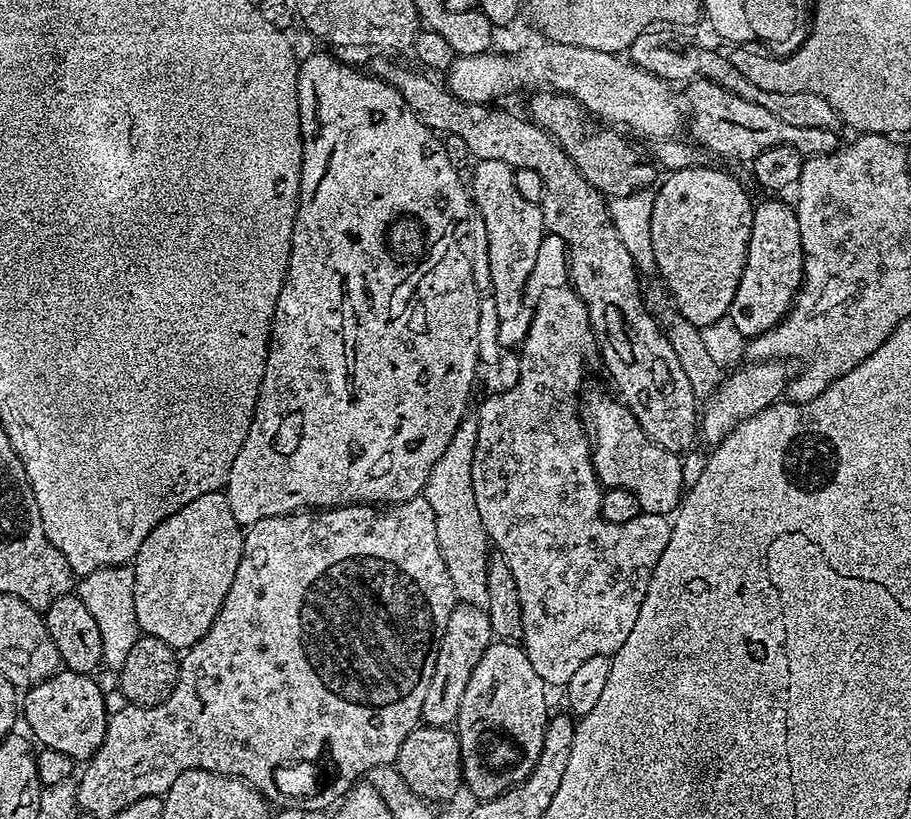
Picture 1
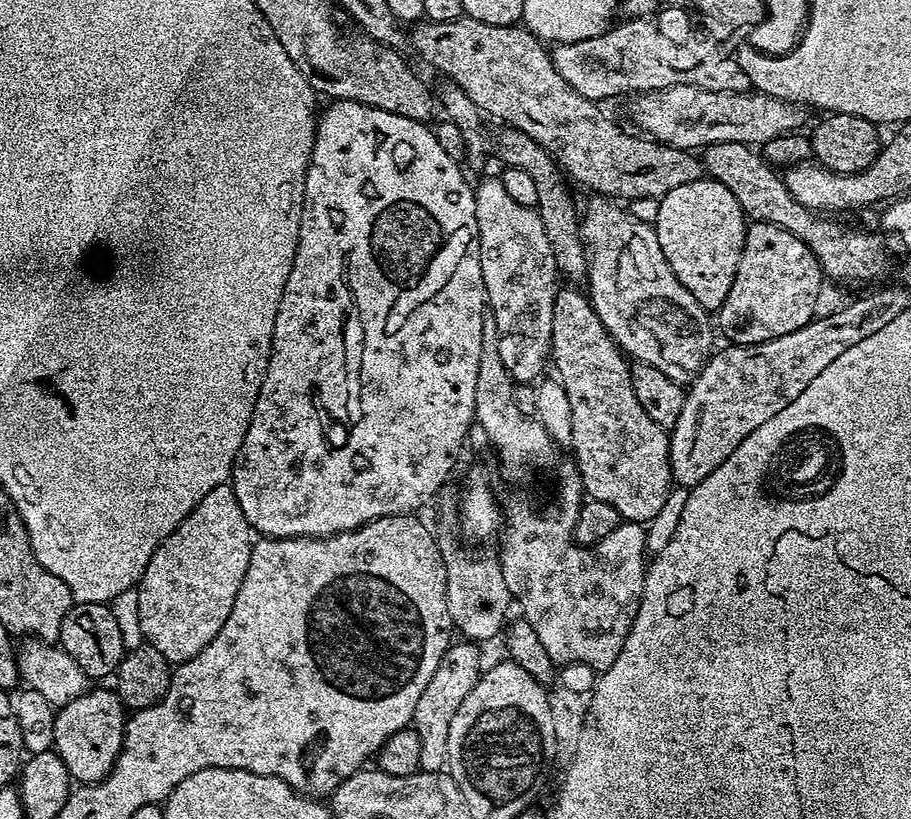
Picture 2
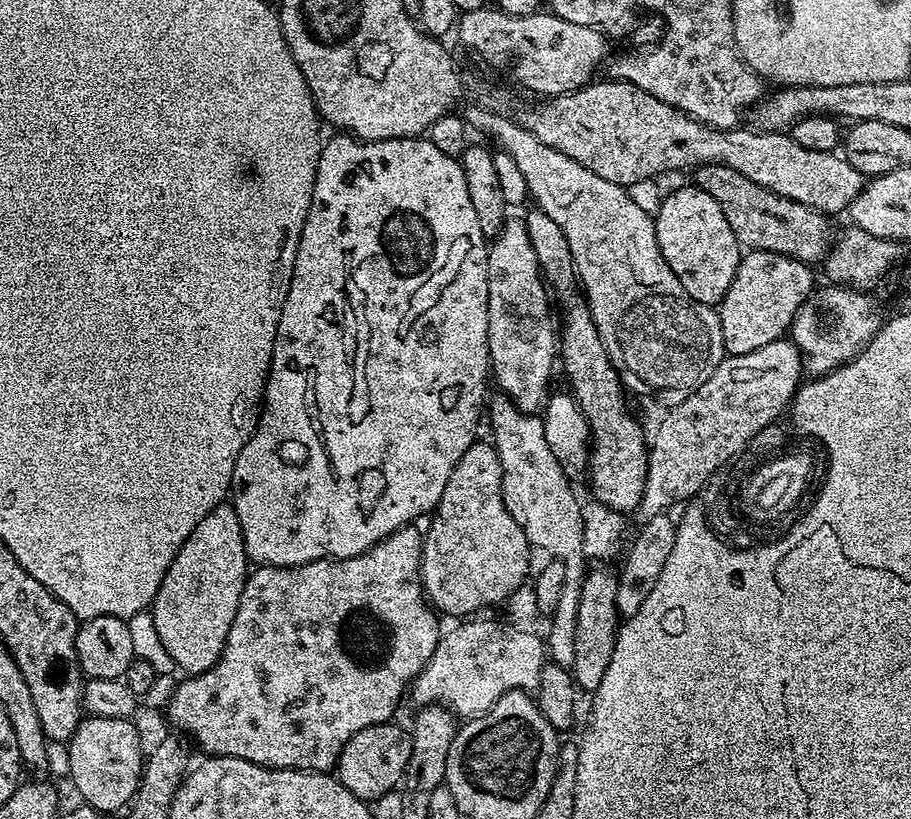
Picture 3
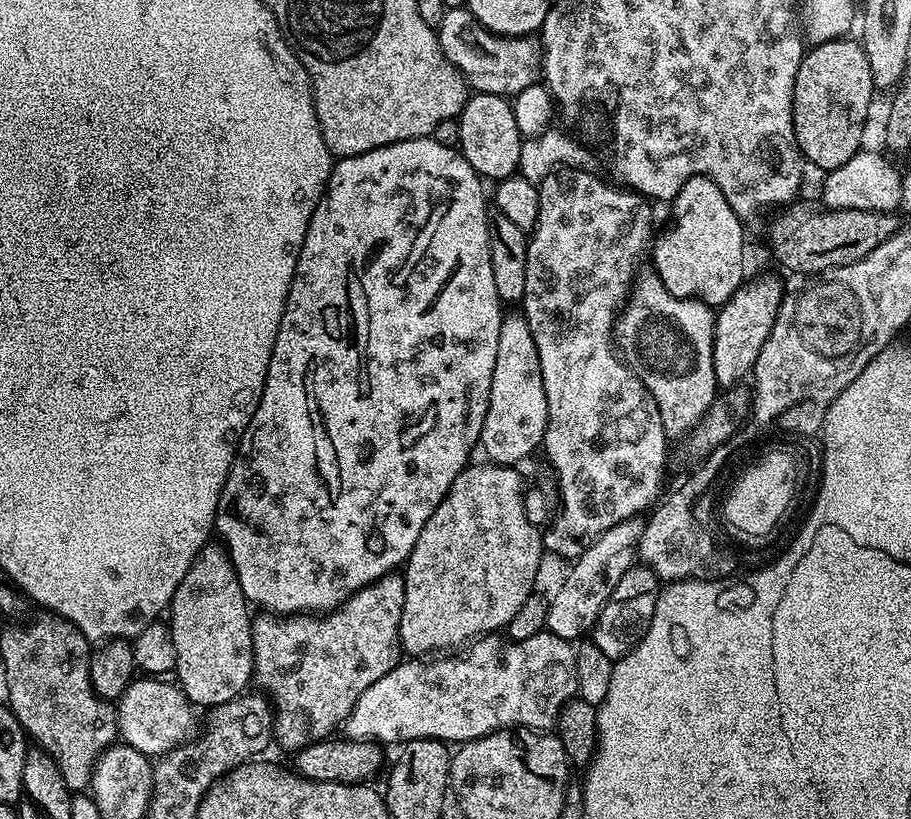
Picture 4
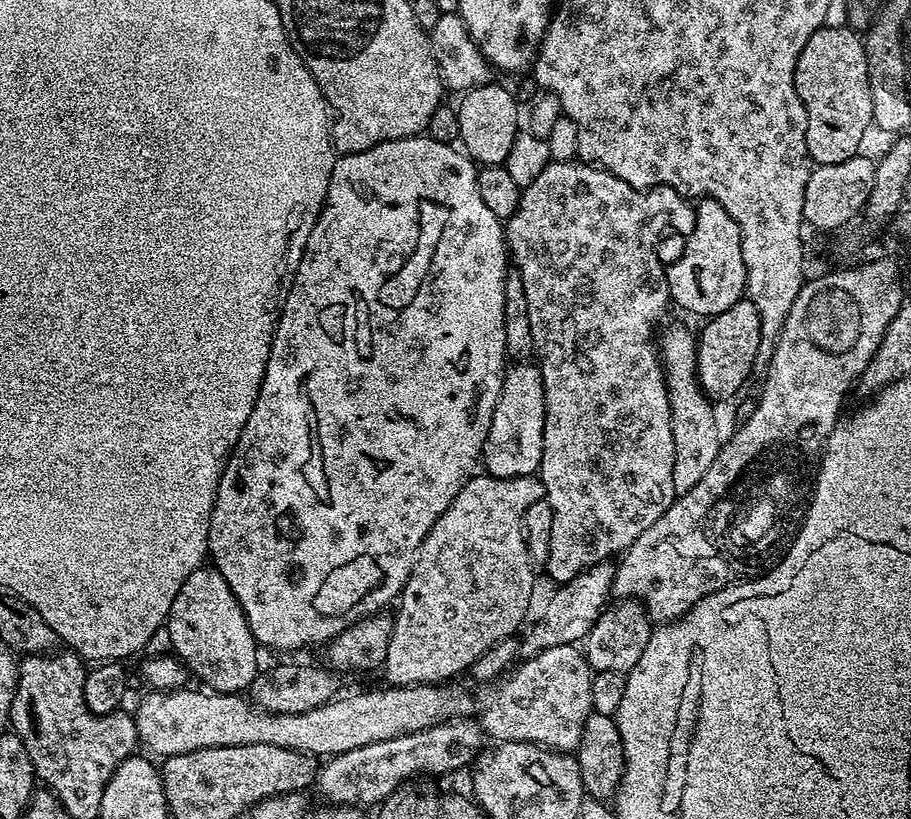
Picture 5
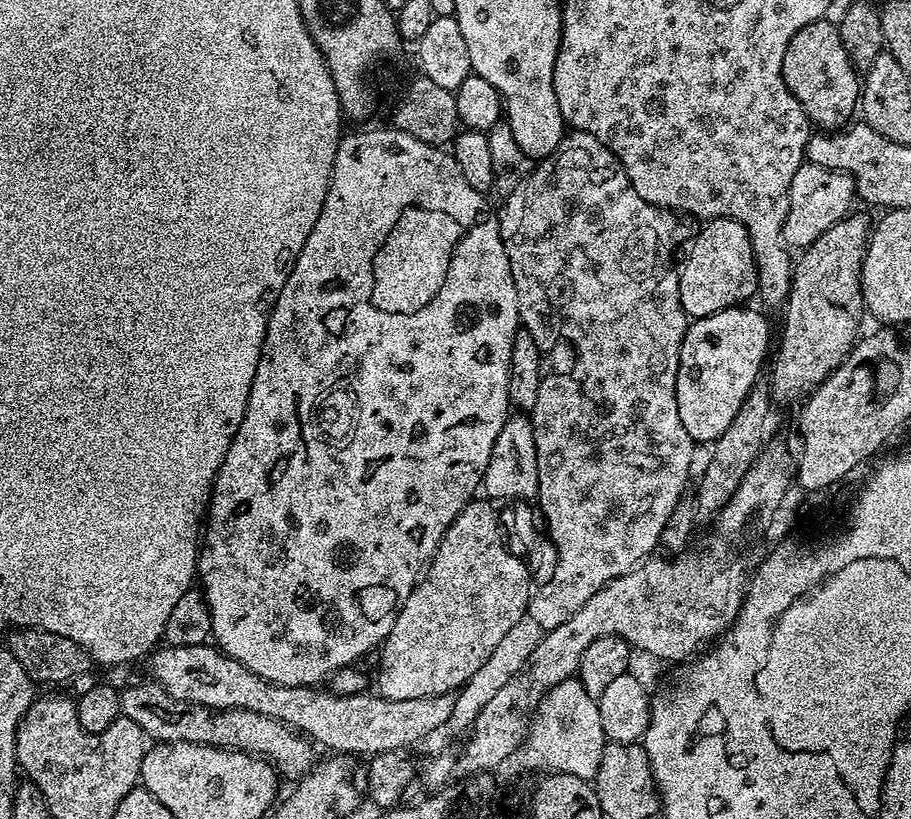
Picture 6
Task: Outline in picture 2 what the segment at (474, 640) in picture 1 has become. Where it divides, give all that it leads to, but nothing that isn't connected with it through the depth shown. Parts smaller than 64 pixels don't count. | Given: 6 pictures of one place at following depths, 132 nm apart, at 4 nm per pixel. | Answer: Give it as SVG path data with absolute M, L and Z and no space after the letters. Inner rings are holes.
M453 643L442 654L438 662L438 670L434 670L430 682L426 682L426 690L422 690L422 698L418 698L418 706L414 706L411 727L415 728L420 739L420 771L443 772L448 762L450 746L450 721L458 714L458 706L462 706L466 694L474 690L480 681L482 665L480 652L475 643Z

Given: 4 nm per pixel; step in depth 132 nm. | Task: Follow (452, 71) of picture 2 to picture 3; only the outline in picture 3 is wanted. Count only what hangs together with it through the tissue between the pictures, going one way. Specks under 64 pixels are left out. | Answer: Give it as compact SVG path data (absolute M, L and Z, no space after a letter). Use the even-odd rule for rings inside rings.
M705 164L695 169L694 175L695 187L720 203L730 222L730 230L734 230L734 238L745 249L786 254L809 266L815 265L815 260L816 263L823 261L832 251L834 231L825 213L802 206L802 202L782 198L724 164Z

